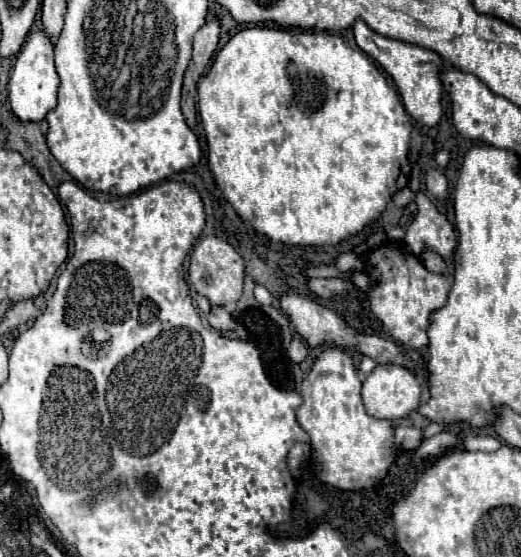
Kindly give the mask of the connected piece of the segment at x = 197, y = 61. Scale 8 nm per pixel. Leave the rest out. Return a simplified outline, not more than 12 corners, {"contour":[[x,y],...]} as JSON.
{"contour":[[218,20],[194,36],[194,54],[184,74],[182,114],[196,128],[196,82],[218,48]]}

